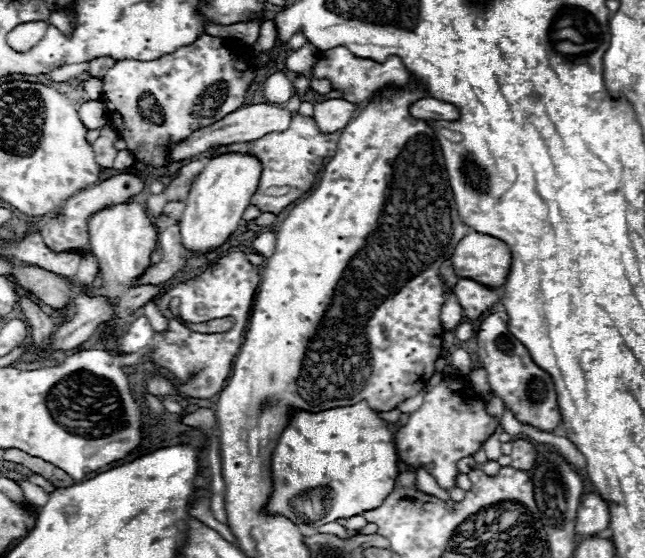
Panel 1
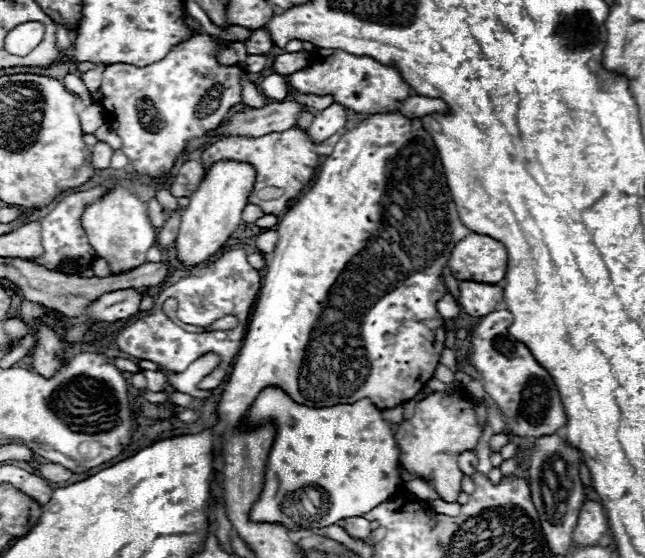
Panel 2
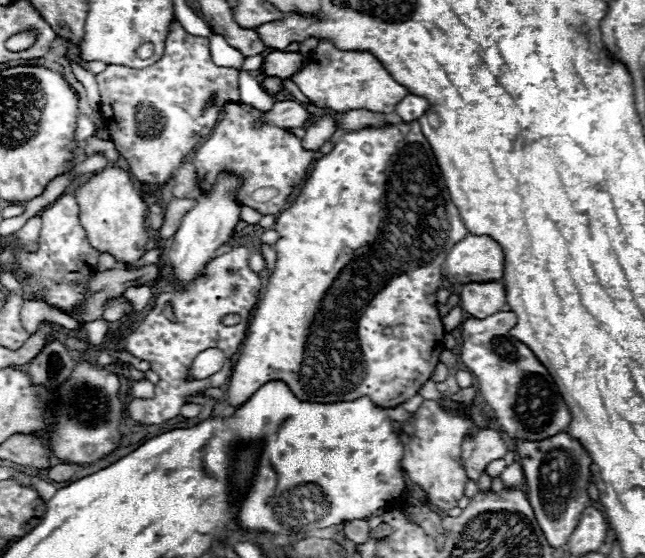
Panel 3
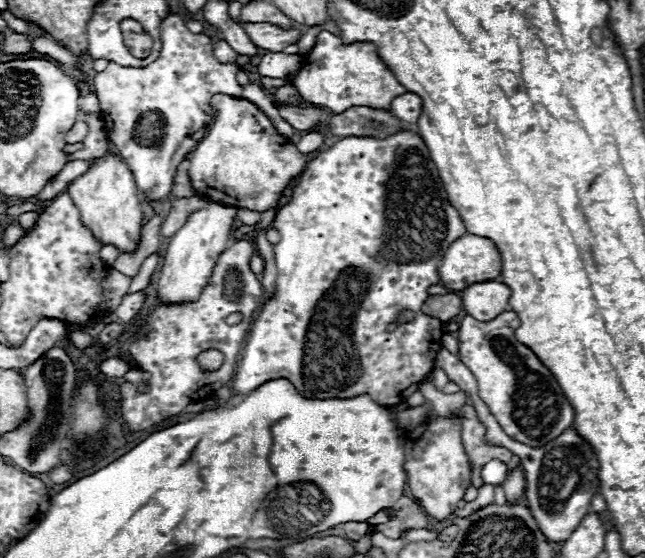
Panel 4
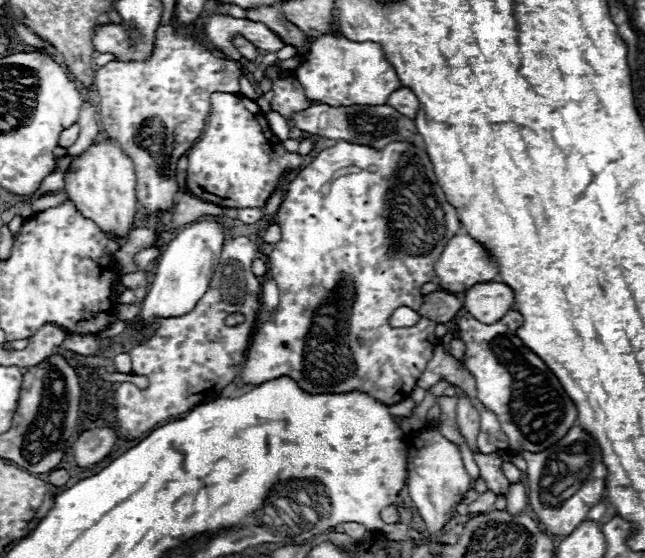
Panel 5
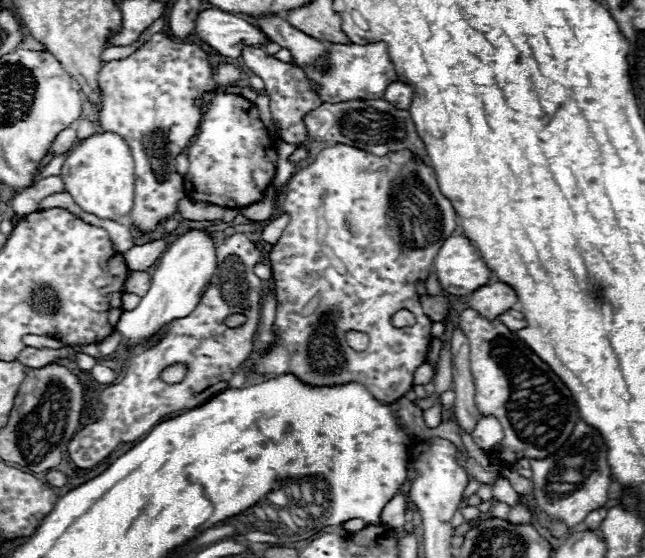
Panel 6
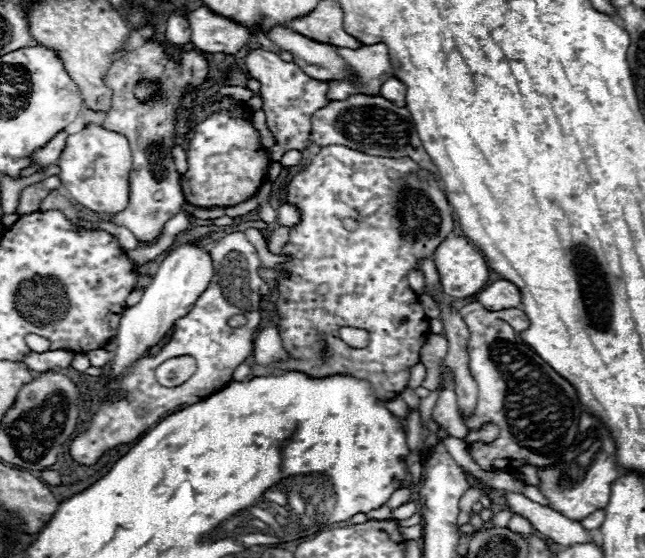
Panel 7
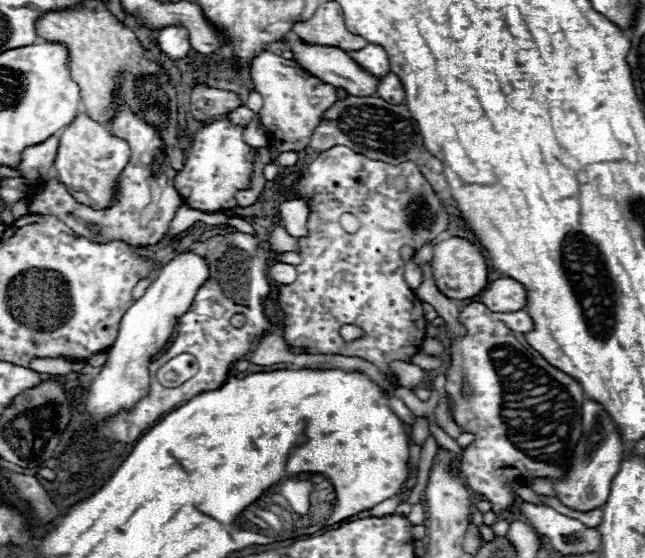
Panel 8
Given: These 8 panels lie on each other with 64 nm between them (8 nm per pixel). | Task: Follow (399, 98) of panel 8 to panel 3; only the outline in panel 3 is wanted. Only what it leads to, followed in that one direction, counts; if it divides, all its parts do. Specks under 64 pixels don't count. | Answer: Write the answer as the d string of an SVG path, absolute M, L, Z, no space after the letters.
M408 94L406 98L402 98L402 100L396 104L396 114L398 114L404 122L418 120L426 110L428 110L428 100L422 98L422 96L414 96L414 94Z

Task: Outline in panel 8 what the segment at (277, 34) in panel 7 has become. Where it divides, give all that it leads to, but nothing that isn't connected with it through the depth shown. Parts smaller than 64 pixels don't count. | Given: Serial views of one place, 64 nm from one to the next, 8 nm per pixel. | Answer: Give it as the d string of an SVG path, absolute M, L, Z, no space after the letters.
M284 40L286 48L294 54L296 62L312 76L332 84L334 88L342 88L352 96L374 96L376 94L376 78L372 78L366 70L362 70L356 62L352 62L342 50L334 50L334 46L314 46L304 40Z

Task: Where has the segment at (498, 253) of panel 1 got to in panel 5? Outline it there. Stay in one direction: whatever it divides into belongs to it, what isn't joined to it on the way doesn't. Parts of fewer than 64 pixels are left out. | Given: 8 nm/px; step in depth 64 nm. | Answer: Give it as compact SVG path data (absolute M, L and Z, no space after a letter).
M458 234L446 244L434 270L440 286L452 294L466 292L478 282L492 282L498 274L496 260L468 234Z

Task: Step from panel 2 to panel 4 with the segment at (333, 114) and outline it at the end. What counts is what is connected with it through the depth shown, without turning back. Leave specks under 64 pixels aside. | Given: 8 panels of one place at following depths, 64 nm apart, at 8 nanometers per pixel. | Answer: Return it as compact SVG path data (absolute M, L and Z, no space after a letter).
M310 130L310 132L304 134L302 140L298 142L298 150L300 150L302 154L308 154L308 152L318 150L322 144L324 144L324 130Z

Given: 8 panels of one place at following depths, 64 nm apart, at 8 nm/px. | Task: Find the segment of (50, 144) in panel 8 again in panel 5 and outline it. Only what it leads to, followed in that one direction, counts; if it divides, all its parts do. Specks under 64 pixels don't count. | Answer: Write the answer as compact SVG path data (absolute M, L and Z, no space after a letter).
M74 124L74 126L70 126L70 128L66 128L62 134L60 134L60 146L64 146L64 148L68 148L68 146L72 146L76 140L78 140L78 134L80 134L80 126L78 124Z

